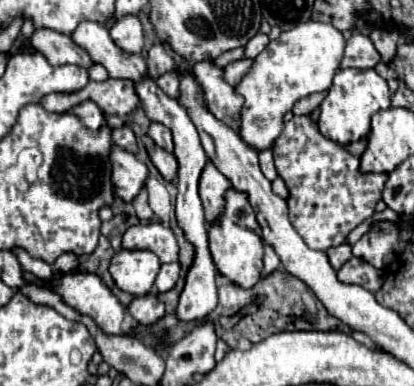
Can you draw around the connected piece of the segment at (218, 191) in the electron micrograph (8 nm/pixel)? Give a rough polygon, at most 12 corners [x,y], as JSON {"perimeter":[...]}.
{"perimeter":[[208,161],[198,185],[204,217],[214,223],[230,181]]}

